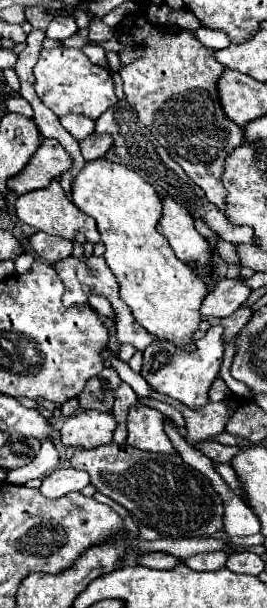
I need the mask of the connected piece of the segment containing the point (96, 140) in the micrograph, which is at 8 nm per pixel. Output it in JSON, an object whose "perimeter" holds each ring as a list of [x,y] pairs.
{"perimeter":[[[92,134],[92,136],[88,136],[86,140],[80,142],[80,152],[82,152],[84,160],[90,162],[90,160],[102,158],[110,146],[112,146],[112,138],[108,134],[104,134],[104,136]]]}

